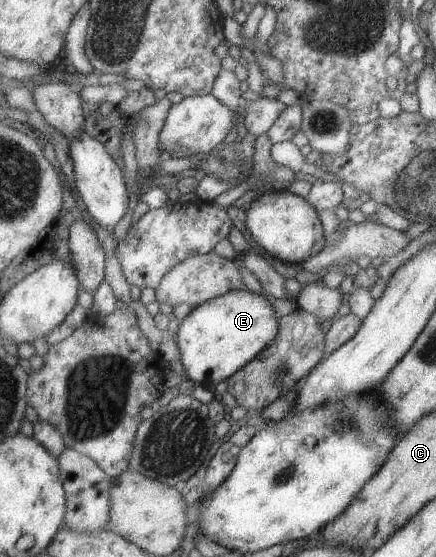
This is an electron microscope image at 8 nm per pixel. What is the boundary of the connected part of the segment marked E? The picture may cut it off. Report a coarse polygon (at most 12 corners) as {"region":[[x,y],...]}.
{"region":[[247,289],[192,307],[174,335],[186,378],[212,389],[274,338]]}

